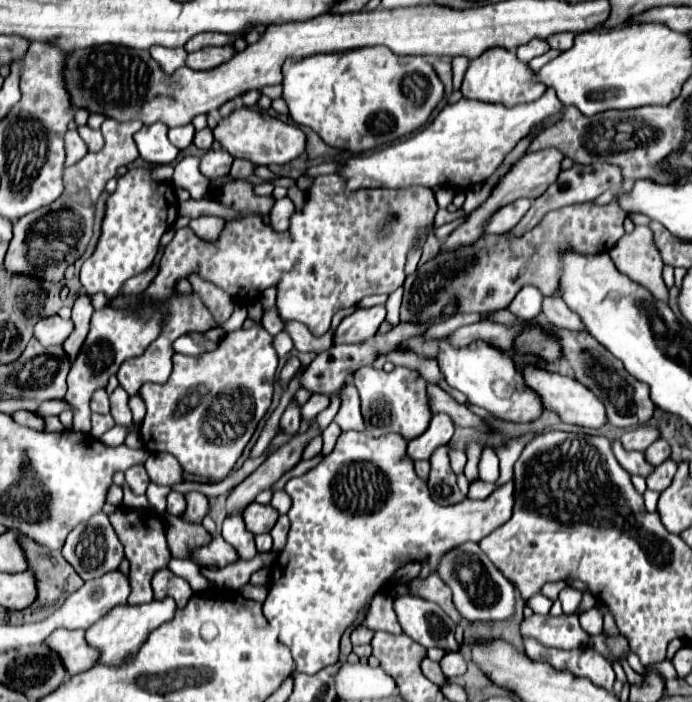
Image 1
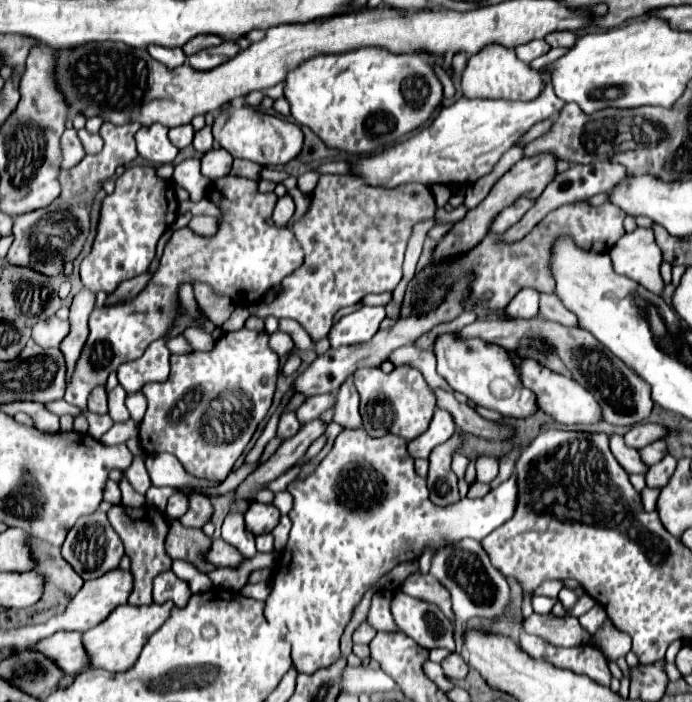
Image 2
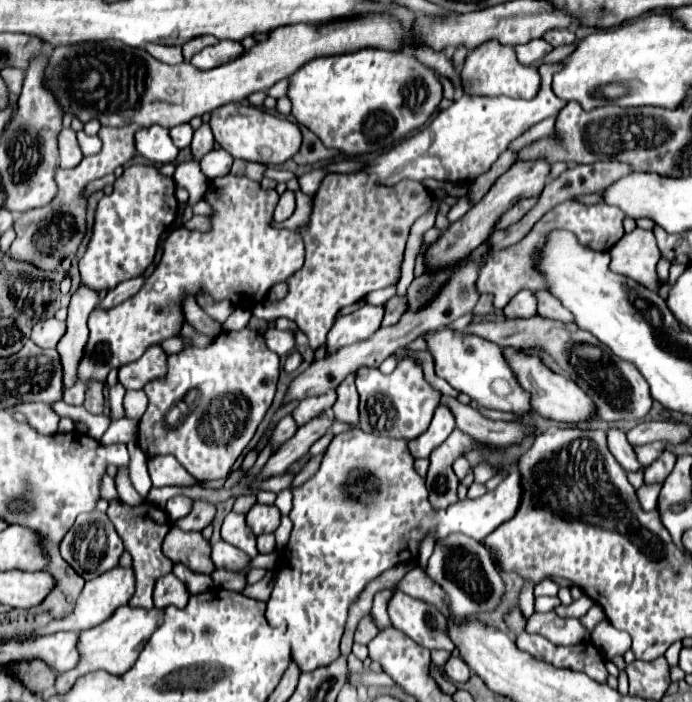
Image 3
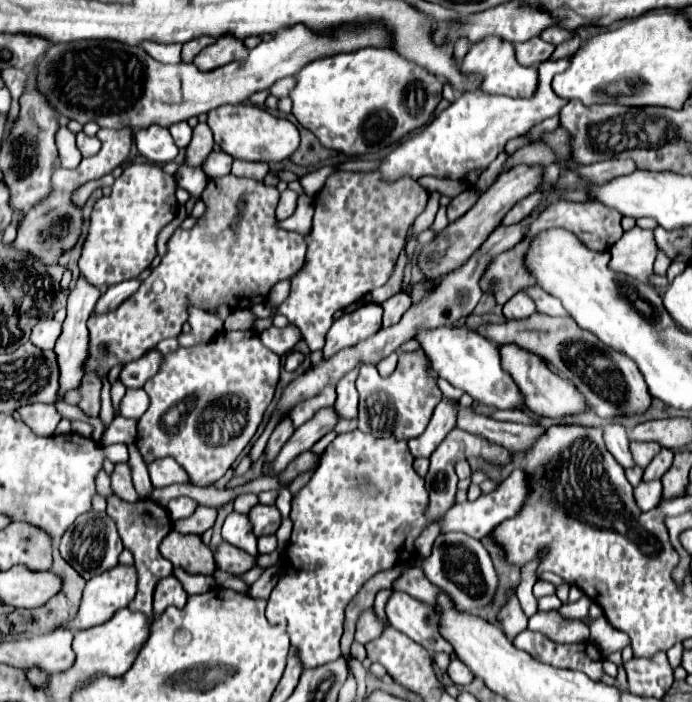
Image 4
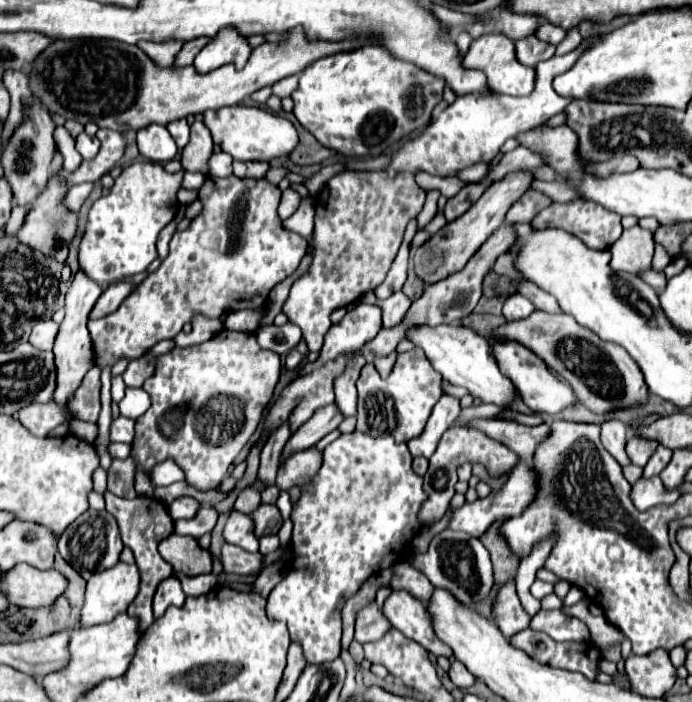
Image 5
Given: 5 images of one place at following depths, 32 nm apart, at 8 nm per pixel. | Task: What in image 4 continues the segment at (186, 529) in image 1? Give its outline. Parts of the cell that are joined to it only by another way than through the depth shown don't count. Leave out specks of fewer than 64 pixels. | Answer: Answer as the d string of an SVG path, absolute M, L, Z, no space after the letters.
M170 532L160 544L160 554L188 574L214 574L214 554L198 536Z

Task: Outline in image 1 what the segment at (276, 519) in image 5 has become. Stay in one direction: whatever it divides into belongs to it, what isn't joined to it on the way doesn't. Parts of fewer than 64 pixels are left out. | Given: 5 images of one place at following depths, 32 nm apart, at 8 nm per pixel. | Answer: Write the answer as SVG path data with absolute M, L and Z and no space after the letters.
M252 502L246 506L244 510L244 522L246 522L246 528L252 532L252 534L264 534L264 532L270 532L278 520L278 510L272 508L272 506L264 506L264 504L258 504L258 502Z

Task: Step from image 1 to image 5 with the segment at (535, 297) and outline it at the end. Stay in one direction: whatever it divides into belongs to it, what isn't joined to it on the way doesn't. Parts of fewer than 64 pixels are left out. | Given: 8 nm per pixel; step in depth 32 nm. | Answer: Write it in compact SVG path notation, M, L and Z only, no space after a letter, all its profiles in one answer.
M510 296L506 302L504 302L504 308L502 308L502 314L508 322L512 320L520 320L520 318L526 318L534 312L536 308L532 308L532 302L524 300L524 296Z

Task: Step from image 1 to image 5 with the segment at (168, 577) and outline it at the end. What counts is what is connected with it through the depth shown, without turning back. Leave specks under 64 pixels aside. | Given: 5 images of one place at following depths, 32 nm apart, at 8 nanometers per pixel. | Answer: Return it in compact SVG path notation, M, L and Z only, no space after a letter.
M176 576L166 578L164 582L160 582L156 594L154 594L154 618L160 618L168 606L180 606L184 604L186 596L180 588L180 580Z

